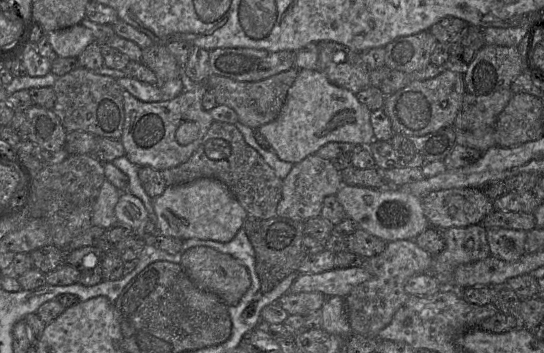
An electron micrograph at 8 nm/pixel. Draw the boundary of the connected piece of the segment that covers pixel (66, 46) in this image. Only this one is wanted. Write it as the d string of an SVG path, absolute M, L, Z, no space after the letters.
M76 24L65 29L47 32L47 40L58 57L77 58L95 39L88 28L82 24Z

